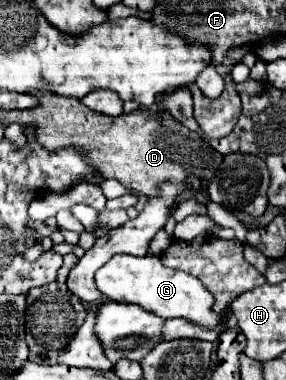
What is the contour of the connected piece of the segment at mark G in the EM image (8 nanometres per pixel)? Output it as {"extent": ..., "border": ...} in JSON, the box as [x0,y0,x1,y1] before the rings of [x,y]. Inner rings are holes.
{"extent":[97,255,221,329],"border":[[[115,255],[107,265],[97,271],[97,289],[111,301],[143,305],[143,309],[153,309],[163,319],[185,317],[197,325],[203,325],[205,329],[211,329],[221,321],[221,317],[211,311],[213,297],[201,285],[201,281],[185,271],[165,267],[157,255]]]}

